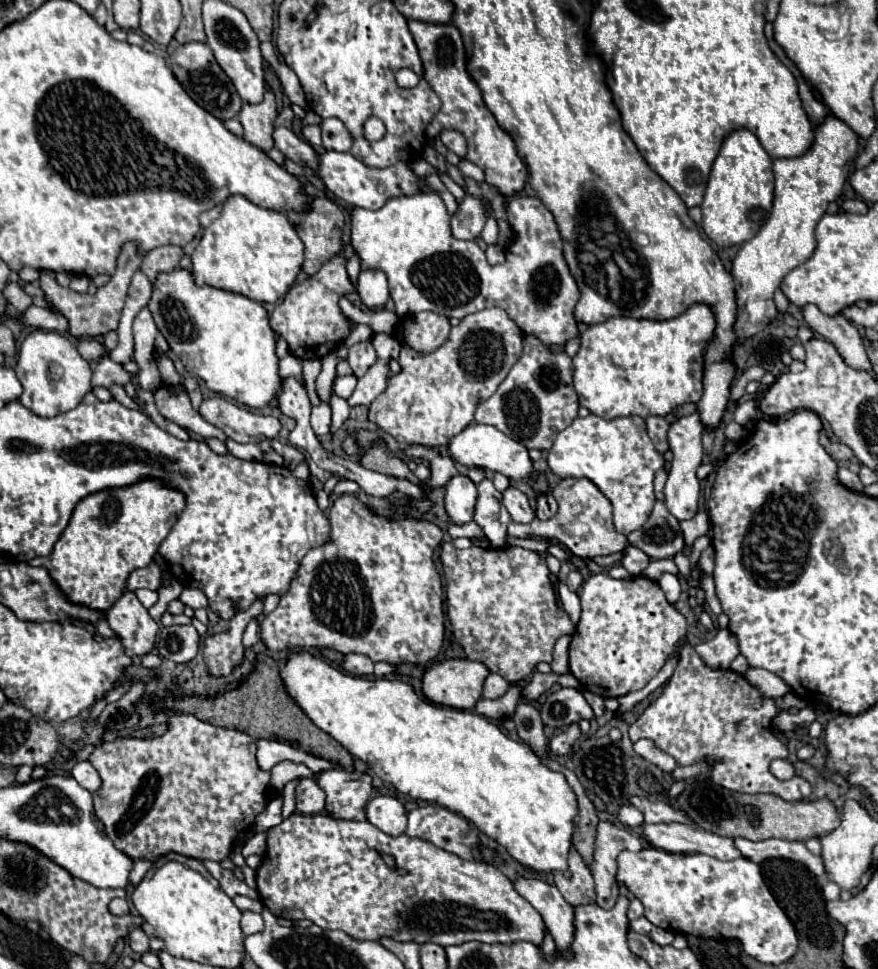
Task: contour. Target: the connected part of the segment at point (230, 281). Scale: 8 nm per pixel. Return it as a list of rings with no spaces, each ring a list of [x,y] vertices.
[[[230,195],[222,207],[222,215],[202,231],[200,243],[190,259],[192,277],[198,287],[204,283],[232,293],[240,293],[258,303],[276,303],[288,293],[288,289],[296,281],[296,275],[300,273],[304,261],[304,243],[300,243],[300,237],[296,235],[294,227],[288,223],[284,213],[258,207],[242,195]]]

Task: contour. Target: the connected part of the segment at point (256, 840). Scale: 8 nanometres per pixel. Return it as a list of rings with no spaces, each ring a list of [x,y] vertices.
[[[256,835],[252,839],[248,839],[246,845],[241,848],[241,853],[244,857],[248,857],[252,853],[264,855],[264,851],[266,851],[266,837],[256,837]]]

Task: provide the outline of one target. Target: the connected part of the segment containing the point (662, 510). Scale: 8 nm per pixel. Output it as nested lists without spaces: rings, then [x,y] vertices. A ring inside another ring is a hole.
[[[656,501],[652,515],[642,525],[642,529],[628,535],[632,547],[640,547],[648,557],[666,559],[674,557],[684,547],[684,535],[680,523],[662,501]]]

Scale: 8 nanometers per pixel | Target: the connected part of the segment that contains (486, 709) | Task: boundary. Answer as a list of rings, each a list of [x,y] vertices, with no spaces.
[[[510,685],[508,693],[500,699],[480,699],[474,707],[476,713],[488,717],[488,719],[506,719],[506,717],[512,717],[516,705],[520,703],[520,687],[516,685]]]

